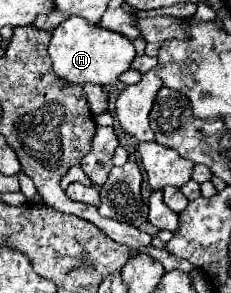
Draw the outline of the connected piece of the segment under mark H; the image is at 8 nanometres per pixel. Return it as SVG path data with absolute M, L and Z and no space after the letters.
M69 17L51 33L49 57L53 61L53 71L63 81L81 87L87 83L105 87L113 85L119 75L131 67L131 61L135 59L135 47L119 33L111 33L99 25L89 25L87 21L81 21L81 17Z

